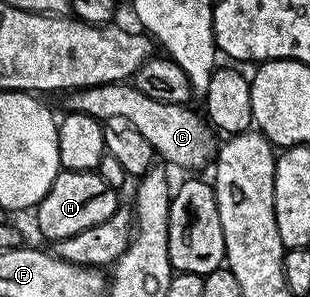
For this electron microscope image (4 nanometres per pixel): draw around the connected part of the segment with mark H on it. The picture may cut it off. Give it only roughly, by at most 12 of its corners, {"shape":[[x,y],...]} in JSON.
{"shape":[[63,170],[35,207],[50,243],[103,224],[118,191],[91,170]]}

